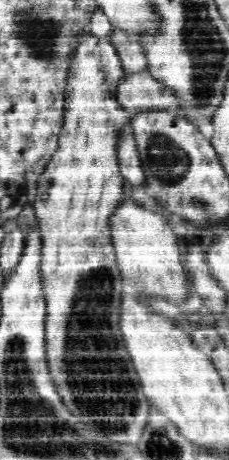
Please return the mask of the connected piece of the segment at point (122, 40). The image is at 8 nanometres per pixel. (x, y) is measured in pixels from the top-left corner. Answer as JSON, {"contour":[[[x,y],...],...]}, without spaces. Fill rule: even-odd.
{"contour":[[[113,31],[113,33],[115,33],[117,52],[123,61],[124,70],[128,75],[149,73],[147,51],[139,38],[120,31]]]}

